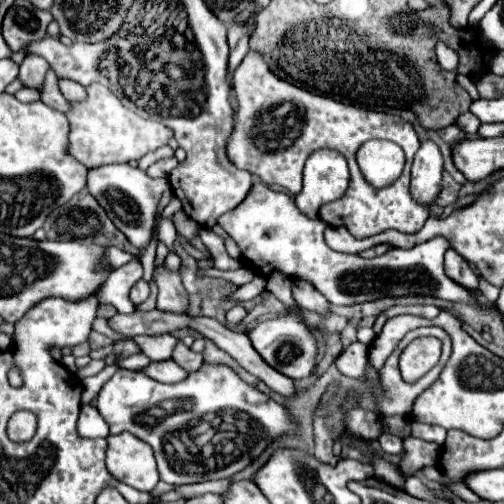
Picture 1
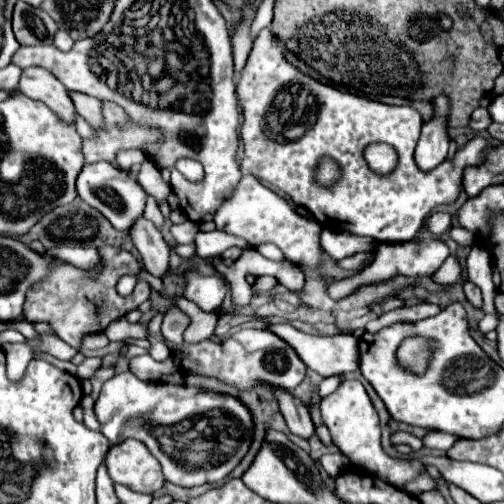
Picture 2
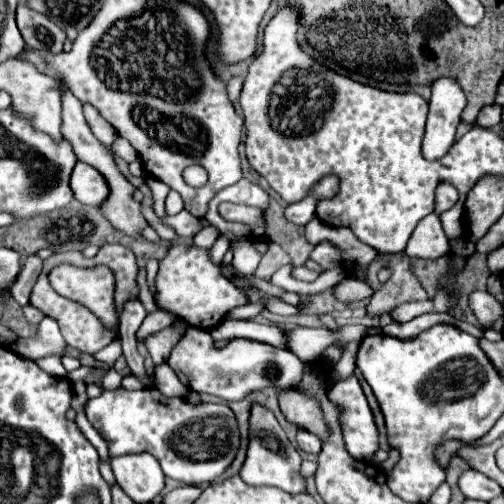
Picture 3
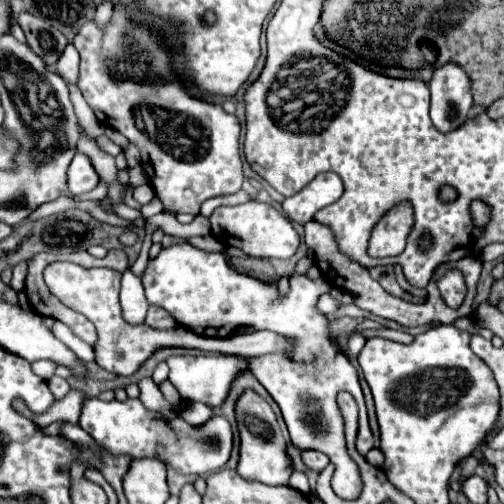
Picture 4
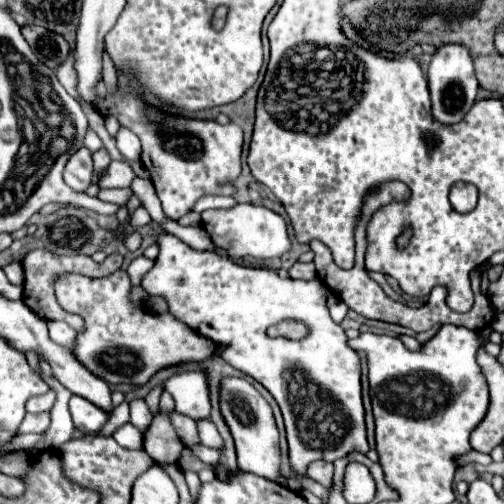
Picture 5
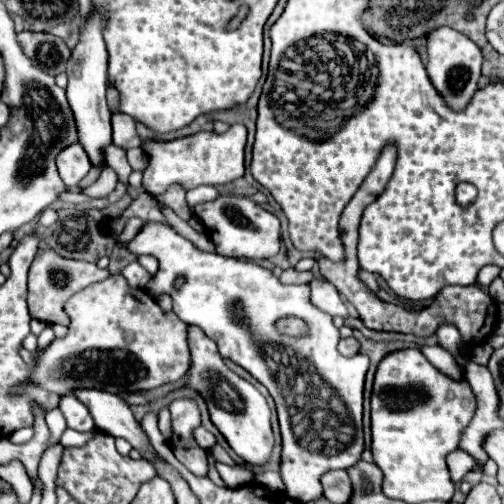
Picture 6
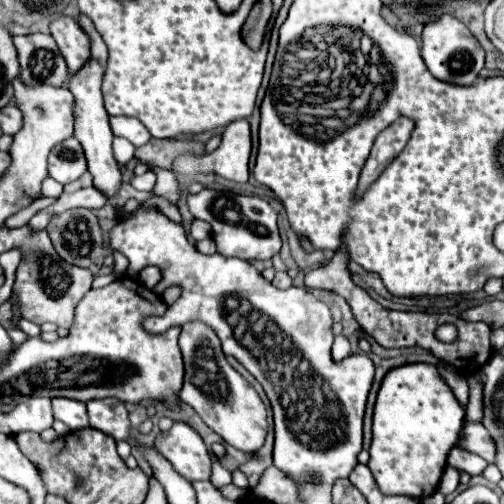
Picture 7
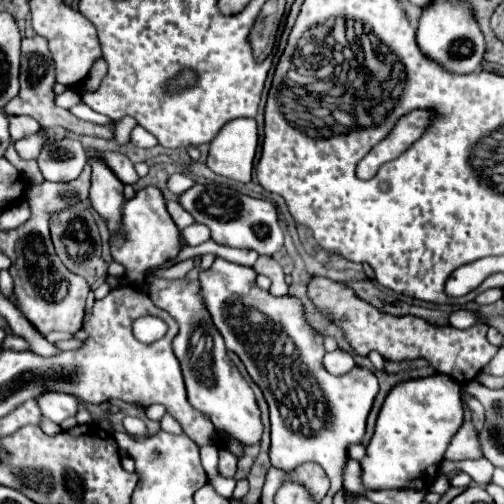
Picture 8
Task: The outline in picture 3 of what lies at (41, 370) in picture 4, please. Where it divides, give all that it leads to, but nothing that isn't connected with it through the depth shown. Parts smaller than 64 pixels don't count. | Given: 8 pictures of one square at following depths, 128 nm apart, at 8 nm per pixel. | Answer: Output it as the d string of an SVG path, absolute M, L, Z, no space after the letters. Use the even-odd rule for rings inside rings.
M44 356L44 358L36 360L36 364L38 364L46 374L50 374L50 376L54 376L54 378L66 378L66 370L64 370L64 366L62 366L62 362L60 362L60 356Z

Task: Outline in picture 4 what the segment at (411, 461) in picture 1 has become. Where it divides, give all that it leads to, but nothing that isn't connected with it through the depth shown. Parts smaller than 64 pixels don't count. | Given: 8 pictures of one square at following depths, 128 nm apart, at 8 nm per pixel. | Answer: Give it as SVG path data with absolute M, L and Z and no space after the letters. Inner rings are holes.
M178 242L168 248L162 248L160 254L148 262L144 274L142 274L142 284L146 290L146 298L150 304L162 306L180 326L200 334L200 336L212 336L212 338L226 338L234 334L240 328L246 330L274 330L288 340L292 340L292 348L286 352L278 354L264 354L258 358L248 358L248 370L258 378L258 382L268 390L268 394L274 398L274 402L280 406L282 416L286 420L292 444L298 450L320 450L324 452L330 462L338 468L334 474L334 490L340 498L344 500L354 500L362 492L362 480L360 480L360 470L356 462L348 456L346 452L346 440L344 440L344 418L340 414L340 408L336 404L338 392L346 390L354 396L360 416L358 416L358 452L366 454L370 448L374 448L374 438L368 426L368 416L366 416L366 406L364 406L364 396L360 390L358 382L358 372L350 364L348 356L342 352L342 348L336 344L332 332L330 332L330 322L328 318L316 308L316 302L322 294L330 292L330 284L324 278L310 280L308 276L290 276L290 290L286 296L278 294L278 284L276 282L262 282L258 278L252 278L248 274L240 274L234 268L228 266L224 260L224 254L216 252L202 252L188 242Z

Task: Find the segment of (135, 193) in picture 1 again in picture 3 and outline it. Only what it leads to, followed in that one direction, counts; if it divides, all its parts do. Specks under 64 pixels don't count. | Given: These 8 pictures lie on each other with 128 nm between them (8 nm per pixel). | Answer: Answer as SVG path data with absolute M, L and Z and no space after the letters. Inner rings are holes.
M78 162L76 168L72 170L70 188L76 200L80 200L82 204L94 206L94 208L98 208L110 192L102 174L86 162Z

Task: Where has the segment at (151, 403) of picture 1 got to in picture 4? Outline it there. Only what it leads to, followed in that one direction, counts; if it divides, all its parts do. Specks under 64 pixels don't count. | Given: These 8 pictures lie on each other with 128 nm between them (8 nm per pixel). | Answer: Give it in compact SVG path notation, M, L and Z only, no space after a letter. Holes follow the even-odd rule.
M86 398L78 418L78 426L114 456L130 454L134 458L160 458L182 474L206 476L210 470L222 468L228 462L232 450L232 430L226 418L214 416L204 426L194 428L184 420L166 422L162 416L150 414L140 400L130 398L126 402L104 402L100 398Z

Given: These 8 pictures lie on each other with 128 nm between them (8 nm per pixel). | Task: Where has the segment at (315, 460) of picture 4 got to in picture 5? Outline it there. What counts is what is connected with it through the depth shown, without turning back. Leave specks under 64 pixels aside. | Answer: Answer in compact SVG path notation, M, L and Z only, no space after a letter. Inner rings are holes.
M314 462L308 468L308 476L322 484L324 488L332 488L332 476L334 476L334 466L330 462Z

